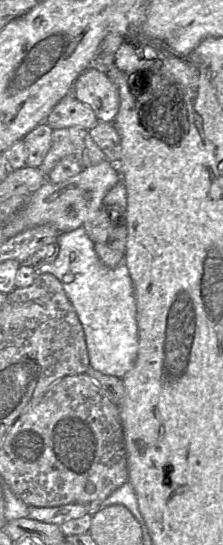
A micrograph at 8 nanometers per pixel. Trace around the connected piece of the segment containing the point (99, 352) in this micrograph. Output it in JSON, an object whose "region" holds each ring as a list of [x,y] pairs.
{"region":[[[82,227],[61,232],[57,239],[58,255],[54,261],[36,268],[38,274],[50,273],[62,282],[82,325],[89,357],[89,366],[106,374],[123,378],[132,368],[138,353],[138,324],[133,284],[124,263],[116,267],[105,266],[94,250],[94,243]]]}

